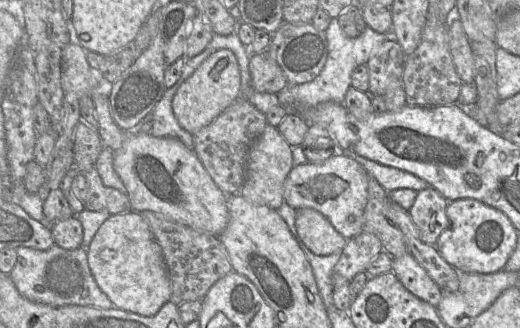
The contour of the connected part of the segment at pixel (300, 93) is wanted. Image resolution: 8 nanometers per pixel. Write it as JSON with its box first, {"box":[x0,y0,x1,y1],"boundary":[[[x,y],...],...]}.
{"box":[277,18,396,112],"boundary":[[[331,18],[325,31],[328,41],[328,56],[320,74],[312,81],[304,84],[288,84],[285,89],[277,93],[280,105],[290,112],[298,112],[298,108],[309,108],[324,102],[343,103],[346,92],[351,86],[353,70],[361,64],[366,64],[373,50],[385,40],[396,40],[393,31],[379,33],[369,26],[356,38],[350,38],[342,31],[338,18]]]}

